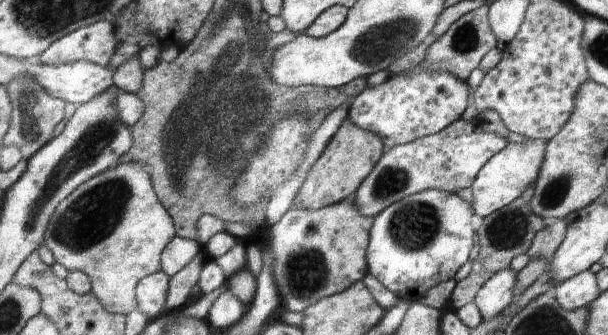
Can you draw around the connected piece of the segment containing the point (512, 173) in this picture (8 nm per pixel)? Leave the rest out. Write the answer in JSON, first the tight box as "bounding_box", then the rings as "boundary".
{"bounding_box":[471,139,548,219],"boundary":[[[528,139],[521,143],[508,143],[500,153],[484,165],[476,177],[475,184],[471,186],[473,193],[473,208],[477,216],[484,219],[489,214],[501,210],[511,204],[521,194],[533,187],[539,180],[540,168],[544,164],[545,148],[548,143],[541,139]]]}

